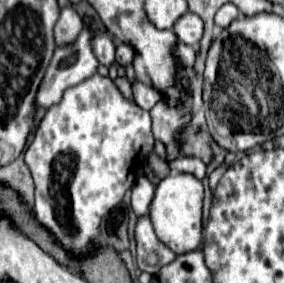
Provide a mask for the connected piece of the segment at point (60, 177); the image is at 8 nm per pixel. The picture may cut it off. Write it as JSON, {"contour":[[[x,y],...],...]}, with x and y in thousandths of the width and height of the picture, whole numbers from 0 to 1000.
{"contour":[[[338,258],[338,272],[317,272],[310,286],[289,286],[282,300],[268,300],[254,314],[232,314],[218,357],[204,371],[183,371],[162,392],[155,420],[141,428],[141,449],[127,456],[127,477],[120,477],[113,512],[85,541],[85,562],[92,562],[92,583],[113,604],[113,633],[120,633],[120,661],[127,661],[127,682],[120,682],[120,760],[127,760],[127,781],[162,816],[176,816],[176,830],[190,837],[190,852],[239,894],[246,915],[310,915],[331,894],[345,894],[345,880],[359,880],[359,845],[352,845],[352,788],[359,788],[359,767],[380,746],[394,746],[398,735],[412,731],[437,703],[437,682],[479,647],[479,625],[500,604],[500,583],[507,583],[514,555],[535,541],[535,527],[542,527],[542,484],[535,484],[535,463],[528,463],[528,399],[507,392],[507,385],[493,385],[479,364],[444,357],[430,343],[430,329],[415,322],[415,307],[380,272],[352,272],[345,258]]]}

